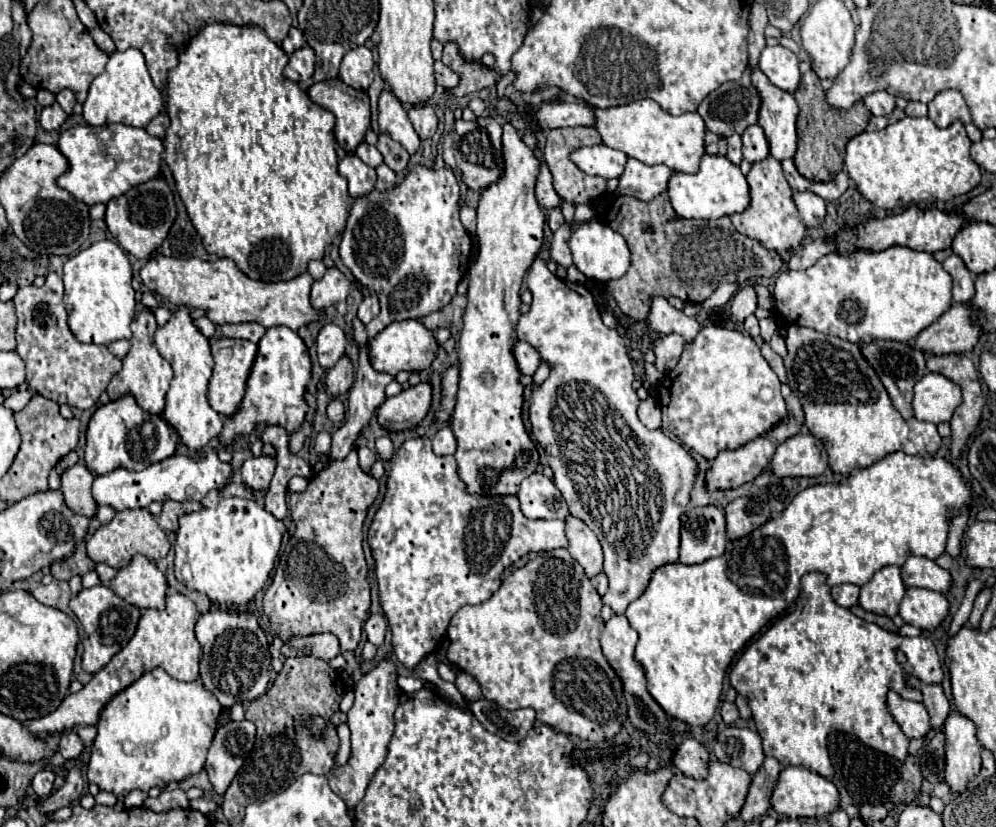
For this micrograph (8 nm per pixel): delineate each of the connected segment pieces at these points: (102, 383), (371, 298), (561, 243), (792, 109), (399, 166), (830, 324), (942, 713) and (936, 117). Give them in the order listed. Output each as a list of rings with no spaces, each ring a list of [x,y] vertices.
[[[55,272],[47,274],[47,282],[37,288],[37,286],[23,286],[13,298],[15,312],[19,318],[17,326],[17,354],[23,358],[27,366],[27,384],[31,390],[39,392],[41,396],[55,400],[59,404],[71,404],[73,408],[87,410],[95,406],[99,400],[99,394],[107,388],[109,380],[119,372],[121,360],[107,350],[107,346],[95,346],[95,344],[83,344],[79,342],[73,332],[67,326],[67,314],[63,306],[63,280]]]
[[[375,294],[365,296],[363,302],[359,304],[359,312],[357,312],[359,320],[361,320],[363,324],[369,324],[377,314],[379,314],[379,300],[377,300],[377,296],[375,296]]]
[[[567,222],[553,234],[553,244],[551,244],[551,258],[563,266],[563,268],[569,268],[573,262],[571,262],[571,252],[569,252],[569,246],[567,246],[567,240],[569,240],[569,234],[571,234],[571,226]]]
[[[759,66],[751,68],[751,80],[755,80],[755,88],[759,88],[759,96],[763,96],[763,108],[759,108],[759,126],[765,130],[771,156],[777,160],[793,158],[797,150],[795,120],[799,114],[793,94],[775,88]]]
[[[379,134],[379,142],[377,142],[377,150],[383,154],[385,158],[385,164],[395,172],[395,174],[401,174],[405,168],[407,168],[407,162],[409,162],[409,154],[397,144],[393,142],[389,136],[385,134]]]
[[[891,246],[881,252],[855,252],[851,258],[833,252],[807,270],[781,272],[775,282],[773,298],[775,308],[787,320],[823,334],[833,334],[849,342],[873,342],[877,338],[913,342],[923,328],[933,324],[951,306],[951,276],[931,254],[903,246]]]
[[[907,676],[906,683],[908,687],[918,688],[923,692],[923,704],[931,716],[931,730],[939,732],[943,730],[943,722],[947,720],[951,712],[951,704],[943,694],[943,688],[937,684],[923,684],[914,676]]]
[[[943,90],[929,102],[929,118],[939,126],[947,128],[953,120],[963,120],[965,124],[971,122],[969,108],[965,104],[965,98],[959,90]]]

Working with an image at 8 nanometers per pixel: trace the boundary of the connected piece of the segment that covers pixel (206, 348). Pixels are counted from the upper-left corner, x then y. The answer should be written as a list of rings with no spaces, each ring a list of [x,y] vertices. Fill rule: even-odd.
[[[179,306],[169,318],[169,322],[157,328],[155,346],[159,354],[171,364],[175,374],[167,392],[167,406],[163,418],[179,432],[181,442],[189,450],[201,450],[211,438],[219,436],[219,432],[223,430],[223,420],[207,402],[207,384],[213,372],[213,356],[209,340],[193,324],[189,306]]]

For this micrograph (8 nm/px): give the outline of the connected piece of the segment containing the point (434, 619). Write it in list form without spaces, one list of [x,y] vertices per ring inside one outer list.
[[[411,438],[405,440],[401,444],[401,448],[395,454],[395,460],[391,464],[391,472],[389,472],[389,480],[387,480],[387,492],[385,498],[379,506],[379,510],[375,512],[375,518],[369,526],[369,534],[367,534],[367,542],[373,550],[373,558],[375,558],[375,574],[377,574],[377,584],[379,584],[379,604],[383,608],[383,614],[389,622],[391,628],[391,646],[393,646],[393,658],[399,660],[407,670],[415,670],[417,664],[427,658],[429,654],[435,652],[435,648],[439,646],[439,642],[445,638],[449,622],[453,618],[453,614],[465,606],[465,604],[481,604],[487,598],[491,598],[493,592],[499,590],[501,586],[501,574],[505,568],[513,566],[519,558],[523,558],[529,552],[545,552],[545,550],[555,550],[555,548],[567,548],[567,538],[565,538],[565,522],[561,520],[529,520],[523,516],[521,508],[519,508],[519,498],[517,496],[479,496],[479,494],[469,494],[463,480],[459,480],[459,466],[455,464],[453,456],[435,456],[435,452],[431,450],[431,440],[429,438]]]

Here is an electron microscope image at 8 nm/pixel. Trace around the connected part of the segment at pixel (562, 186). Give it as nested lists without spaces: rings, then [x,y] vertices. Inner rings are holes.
[[[587,126],[555,128],[555,130],[545,132],[545,136],[543,136],[543,158],[545,158],[545,164],[549,166],[549,170],[553,174],[555,192],[563,200],[573,202],[573,204],[589,204],[589,202],[593,202],[595,198],[599,198],[605,192],[605,186],[607,186],[605,178],[587,176],[569,160],[569,152],[573,152],[573,150],[577,150],[581,146],[593,146],[593,144],[599,144],[599,142],[601,142],[601,136],[597,134],[597,130],[595,128],[587,128]]]

